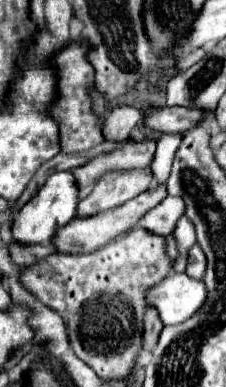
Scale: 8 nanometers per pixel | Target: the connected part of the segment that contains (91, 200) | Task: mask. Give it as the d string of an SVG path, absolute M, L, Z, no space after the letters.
M135 168L125 172L107 172L97 180L93 192L77 206L79 216L91 216L109 208L117 208L127 200L139 196L153 184L153 172L147 168Z

